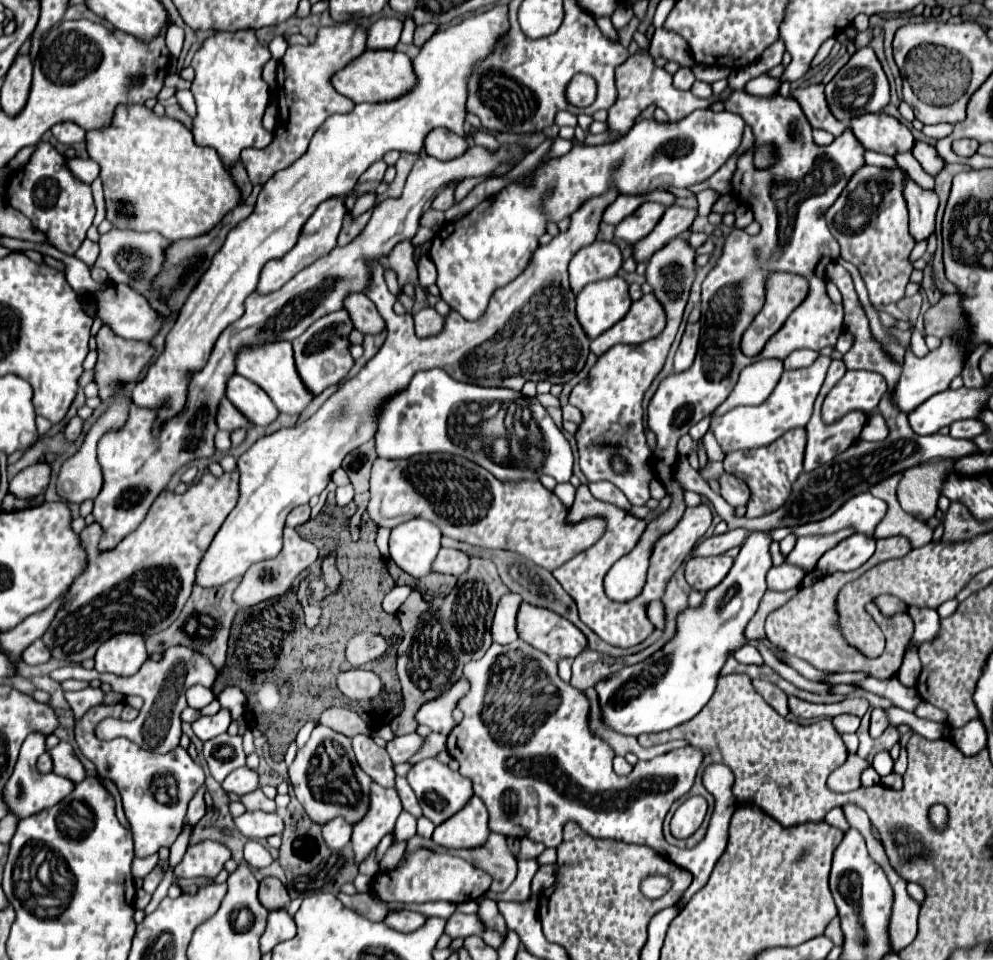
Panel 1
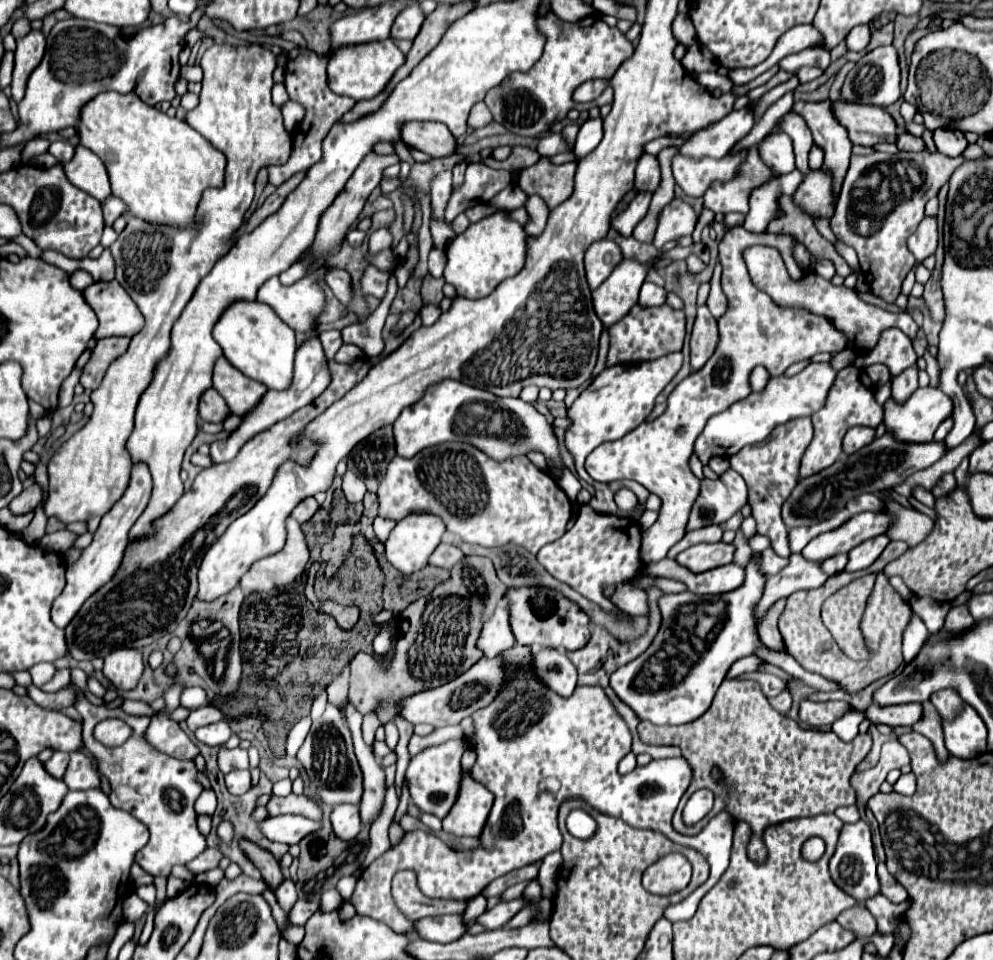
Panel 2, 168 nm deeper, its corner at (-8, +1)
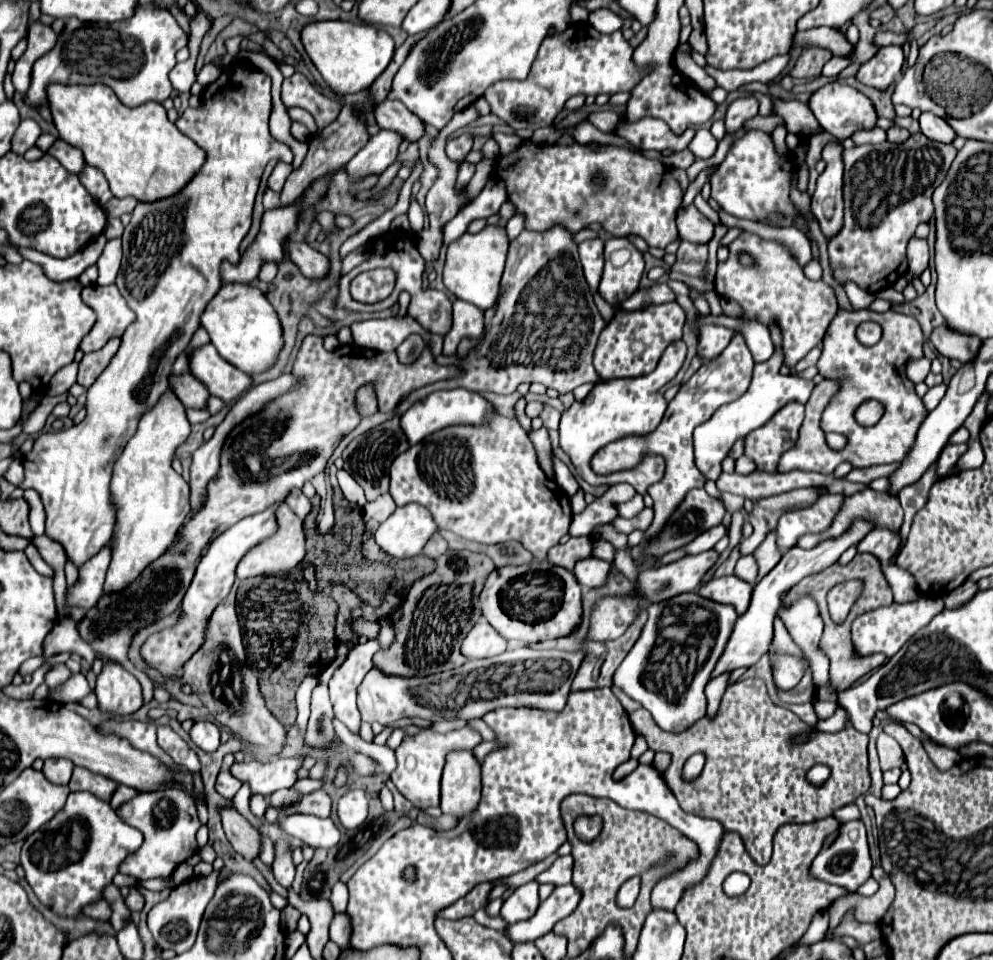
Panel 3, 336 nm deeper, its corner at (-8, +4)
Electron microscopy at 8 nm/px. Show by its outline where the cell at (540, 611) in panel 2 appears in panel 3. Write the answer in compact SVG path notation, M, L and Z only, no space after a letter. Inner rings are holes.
M534 560L522 566L502 566L486 576L480 594L480 610L490 626L506 640L540 642L566 636L580 624L580 584L572 572L546 560Z

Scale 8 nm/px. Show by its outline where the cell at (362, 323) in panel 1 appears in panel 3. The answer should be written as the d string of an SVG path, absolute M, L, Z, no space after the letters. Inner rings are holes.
M284 242L284 252L290 256L290 260L302 270L306 278L322 278L328 272L328 258L314 248L310 248L306 242Z

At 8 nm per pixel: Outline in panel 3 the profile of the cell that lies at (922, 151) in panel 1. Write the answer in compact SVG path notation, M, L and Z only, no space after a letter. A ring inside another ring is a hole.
M892 126L886 130L886 138L894 144L902 144L908 136L910 136L910 132L906 128L900 128L900 126Z

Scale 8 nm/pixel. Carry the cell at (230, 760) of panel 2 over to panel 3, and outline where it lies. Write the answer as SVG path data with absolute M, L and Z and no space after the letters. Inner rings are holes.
M306 756L294 758L276 758L272 762L254 762L244 760L242 764L234 764L230 768L232 776L236 776L242 784L252 784L252 794L270 796L280 788L290 788L298 780L298 770L302 768L302 760Z

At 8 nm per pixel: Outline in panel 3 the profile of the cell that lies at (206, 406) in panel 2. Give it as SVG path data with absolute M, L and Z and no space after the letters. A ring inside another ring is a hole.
M182 372L180 376L170 374L170 388L184 406L206 408L206 400L210 394L208 394L206 386L202 386L202 382L192 378L190 372Z

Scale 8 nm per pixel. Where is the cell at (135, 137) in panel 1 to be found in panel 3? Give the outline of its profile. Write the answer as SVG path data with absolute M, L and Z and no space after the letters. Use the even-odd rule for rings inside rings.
M50 84L46 88L46 94L52 122L58 130L60 140L82 150L86 164L98 168L104 174L116 198L134 196L140 202L154 202L172 196L178 190L182 190L186 182L190 182L190 178L200 170L200 166L206 160L204 150L200 150L200 146L196 146L188 136L180 134L180 130L168 120L164 106L158 102L146 102L144 106L128 108L106 84L90 84L90 86Z

